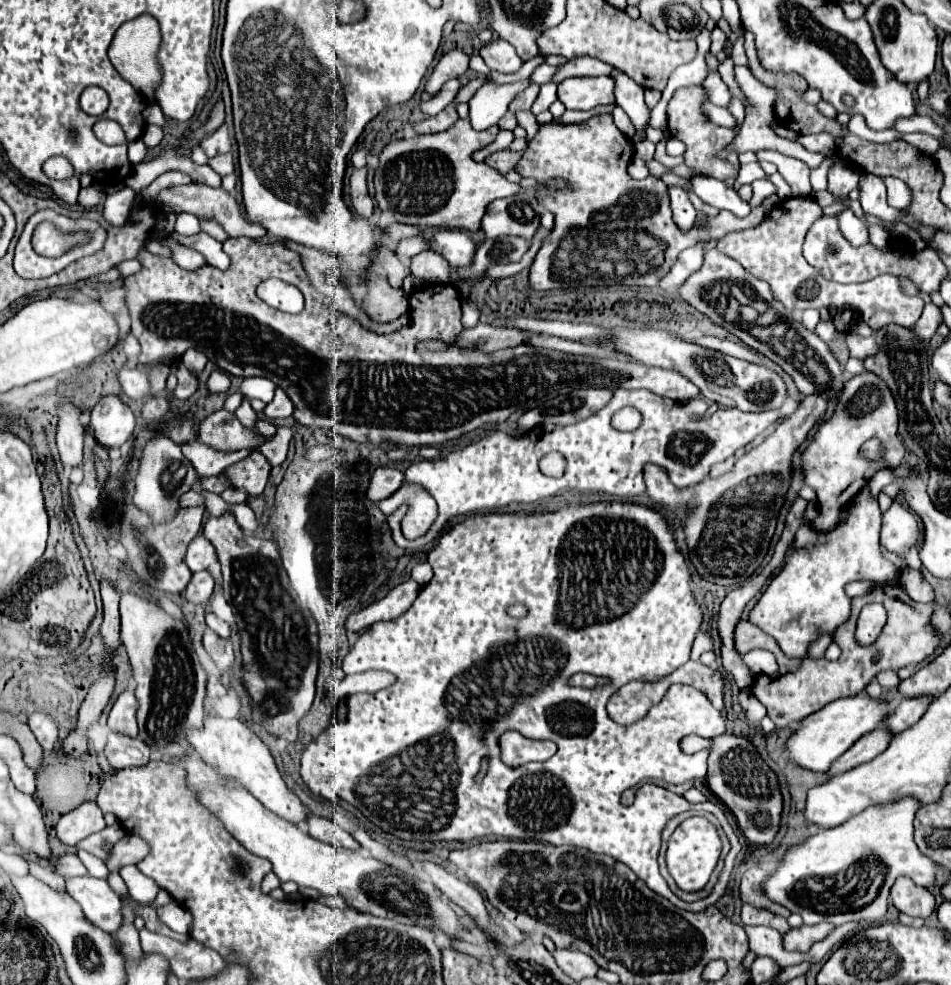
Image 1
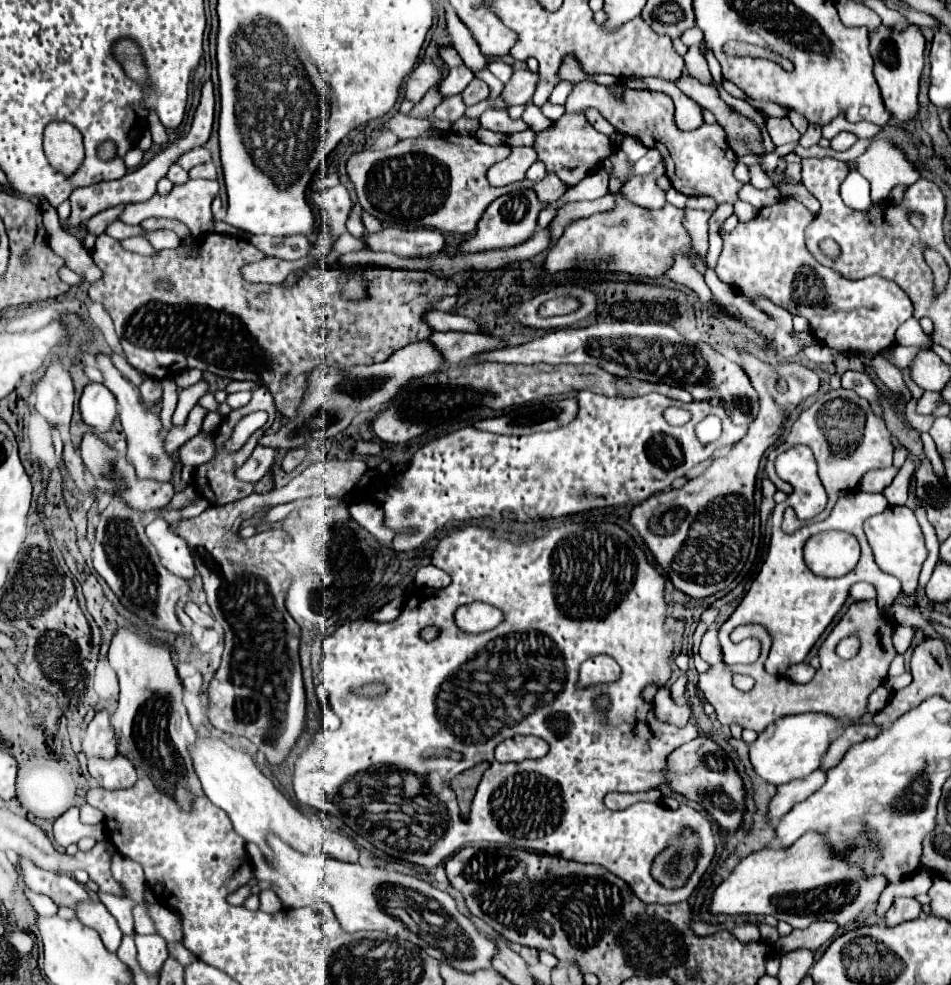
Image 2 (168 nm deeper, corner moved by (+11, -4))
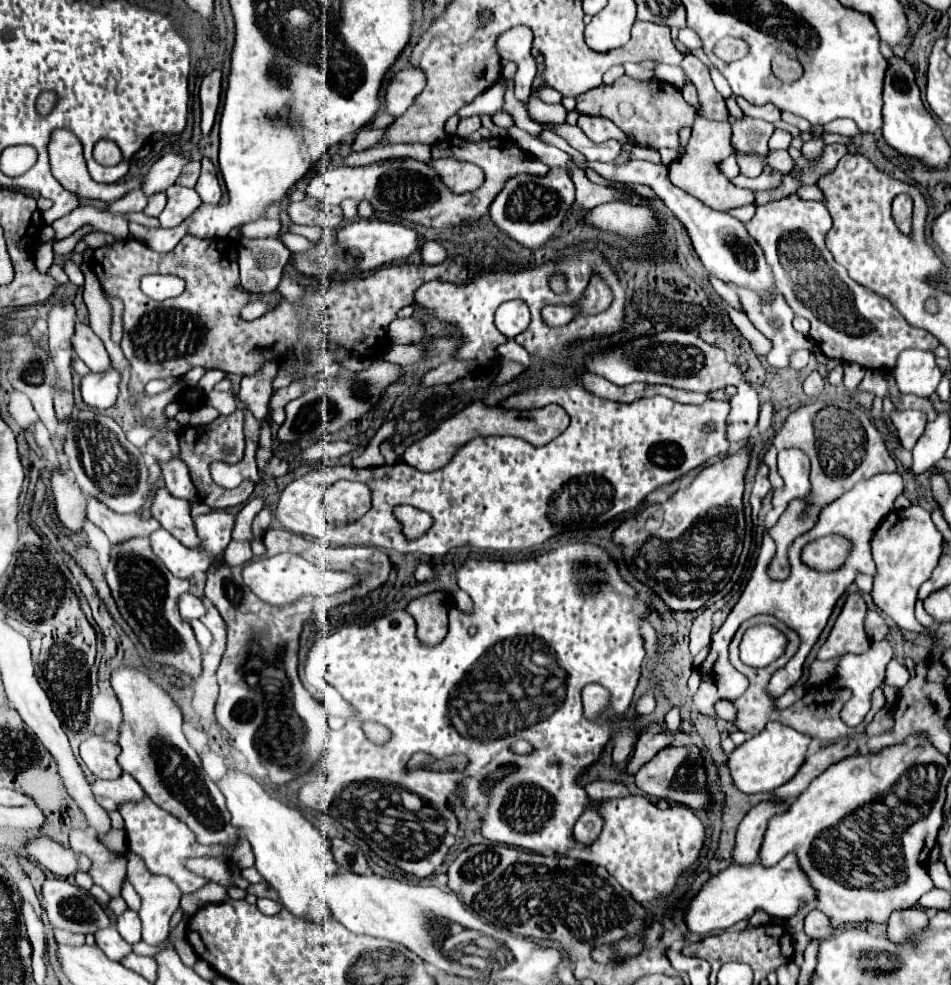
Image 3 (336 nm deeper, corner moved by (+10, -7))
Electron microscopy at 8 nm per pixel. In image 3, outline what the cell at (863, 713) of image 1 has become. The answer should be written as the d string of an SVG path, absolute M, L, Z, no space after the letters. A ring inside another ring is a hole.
M777 722L767 724L763 732L759 732L751 740L745 740L727 756L727 768L735 788L743 794L759 794L759 792L767 794L779 788L781 784L789 782L799 770L799 766L805 762L805 752L809 744L811 744L811 738L797 732L795 728L777 724Z

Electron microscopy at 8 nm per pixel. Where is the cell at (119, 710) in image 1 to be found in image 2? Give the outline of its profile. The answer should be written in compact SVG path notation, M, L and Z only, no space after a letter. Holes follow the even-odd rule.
M98 711L96 717L90 721L82 747L84 747L86 757L96 755L96 757L110 759L110 757L114 757L118 753L118 749L116 749L116 733L112 729L108 711Z

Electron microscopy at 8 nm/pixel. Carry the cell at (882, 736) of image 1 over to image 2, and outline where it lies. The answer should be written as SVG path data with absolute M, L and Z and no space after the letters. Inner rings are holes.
M818 767L816 771L812 771L804 779L796 779L796 781L790 781L786 785L780 785L776 797L770 801L768 819L772 821L772 819L778 819L778 817L786 815L796 803L800 803L806 797L810 797L812 793L816 793L824 785L826 773L828 773L828 769Z

